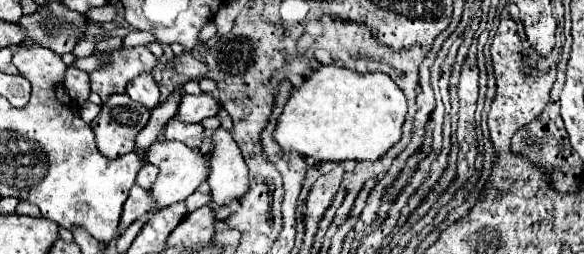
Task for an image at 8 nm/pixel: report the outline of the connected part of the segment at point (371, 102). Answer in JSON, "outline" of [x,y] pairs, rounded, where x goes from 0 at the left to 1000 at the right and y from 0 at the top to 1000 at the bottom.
{"outline":[[[548,256],[521,311],[514,343],[497,358],[483,453],[469,508],[469,555],[493,594],[545,634],[644,634],[688,539],[688,484],[695,461],[695,382],[688,350],[661,287],[613,287],[579,256]]]}

